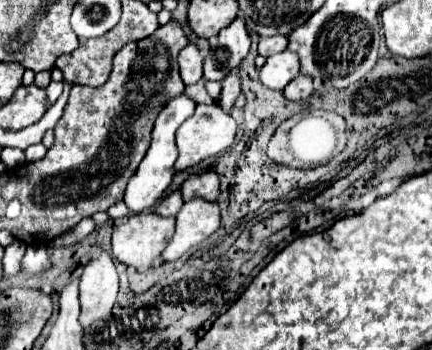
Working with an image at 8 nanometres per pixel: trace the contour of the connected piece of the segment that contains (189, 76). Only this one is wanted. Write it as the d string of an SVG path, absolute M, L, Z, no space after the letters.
M189 43L179 53L179 67L181 67L181 77L183 77L185 85L193 85L203 77L203 57L201 57L197 45Z

